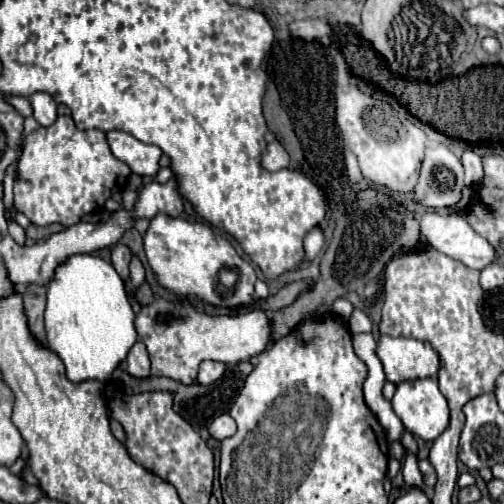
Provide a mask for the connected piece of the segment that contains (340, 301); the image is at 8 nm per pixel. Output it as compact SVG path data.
M338 298L332 305L332 311L339 316L349 317L354 306L345 298Z

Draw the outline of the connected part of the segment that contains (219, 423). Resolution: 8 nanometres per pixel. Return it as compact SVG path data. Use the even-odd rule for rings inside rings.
M222 413L222 415L218 415L212 421L212 425L208 427L208 431L210 431L210 435L214 439L222 441L222 439L226 439L226 437L230 437L230 435L236 433L236 423L234 423L234 419L228 413Z

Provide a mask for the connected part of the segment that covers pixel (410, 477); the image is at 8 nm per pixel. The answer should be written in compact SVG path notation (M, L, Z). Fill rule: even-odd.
M404 449L404 453L406 453L406 455L404 455L404 467L402 467L402 473L404 473L406 485L408 485L408 487L416 485L416 487L420 487L420 489L426 491L426 485L424 485L424 481L422 481L420 469L418 469L418 459L416 459L412 453L408 453L406 449Z

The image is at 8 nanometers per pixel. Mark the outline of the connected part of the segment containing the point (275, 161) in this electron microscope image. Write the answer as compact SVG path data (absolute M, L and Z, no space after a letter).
M278 141L268 143L266 151L262 153L262 167L268 171L278 171L278 169L288 167L288 163L290 163L290 157L286 149Z

